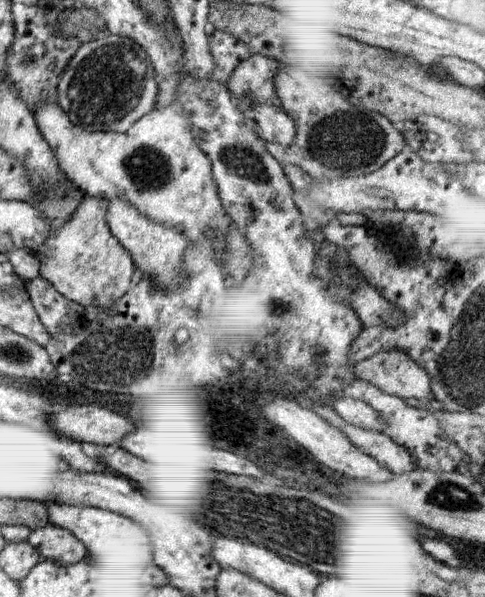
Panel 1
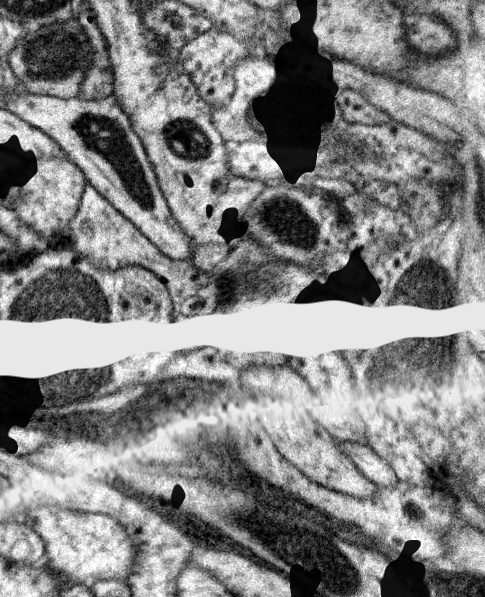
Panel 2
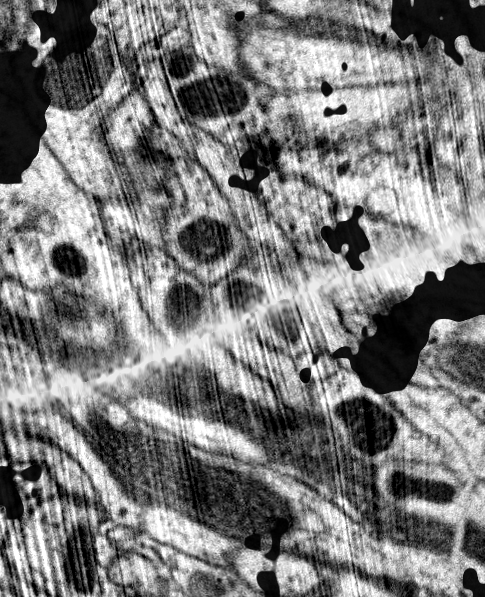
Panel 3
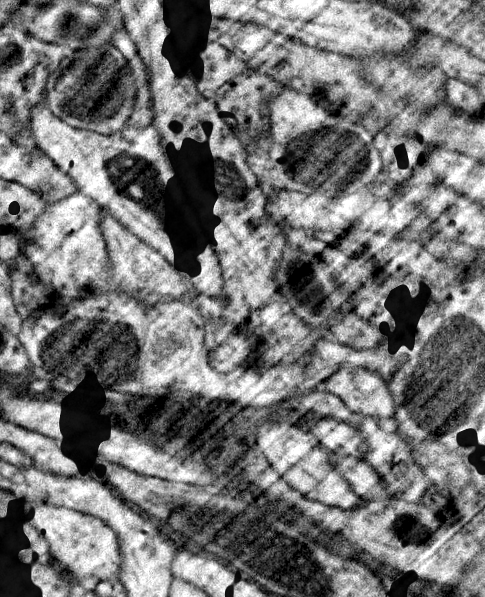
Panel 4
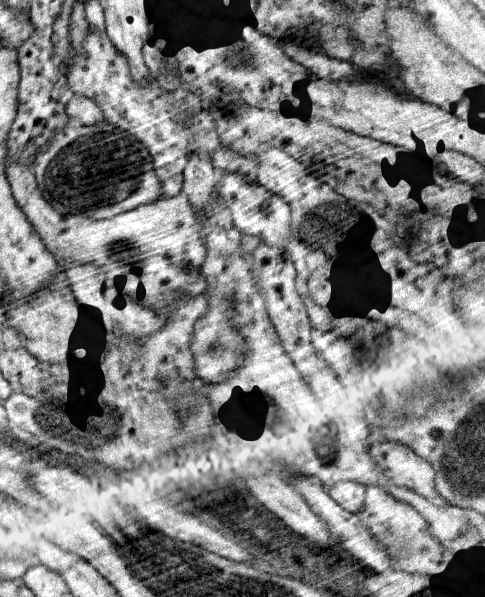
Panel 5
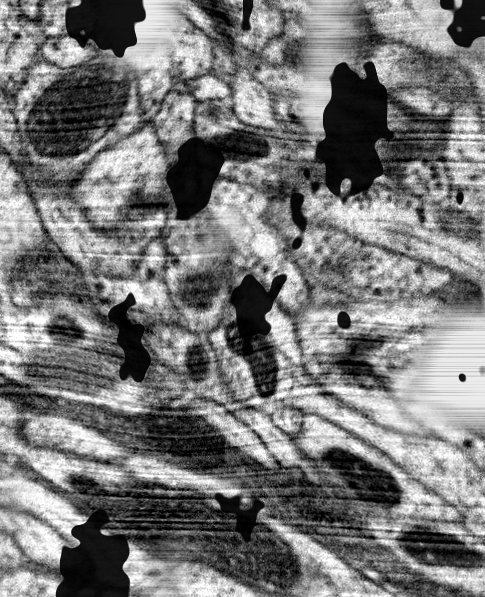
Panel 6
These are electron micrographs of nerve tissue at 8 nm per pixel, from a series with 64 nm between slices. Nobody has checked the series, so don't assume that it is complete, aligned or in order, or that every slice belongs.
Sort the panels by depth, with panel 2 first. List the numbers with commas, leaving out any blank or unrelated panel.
2, 4, 1, 5, 6, 3

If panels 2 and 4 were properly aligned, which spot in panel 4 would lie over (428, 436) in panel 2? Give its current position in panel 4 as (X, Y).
(436, 458)

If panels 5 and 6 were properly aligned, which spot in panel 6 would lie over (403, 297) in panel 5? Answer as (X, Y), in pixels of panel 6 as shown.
(384, 221)

